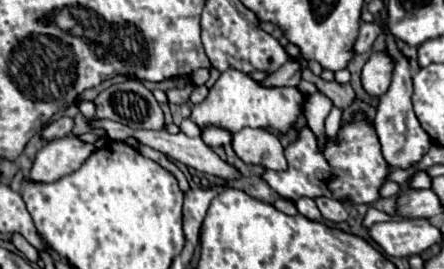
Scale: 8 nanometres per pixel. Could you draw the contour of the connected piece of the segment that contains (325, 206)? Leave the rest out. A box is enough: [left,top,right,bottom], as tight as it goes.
[315,198,347,222]

